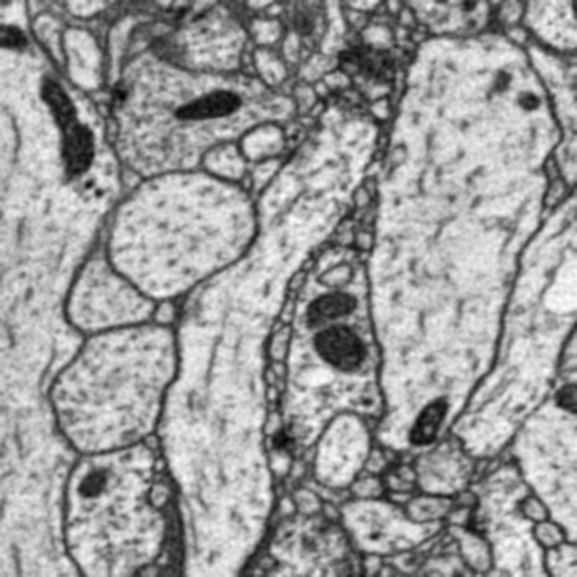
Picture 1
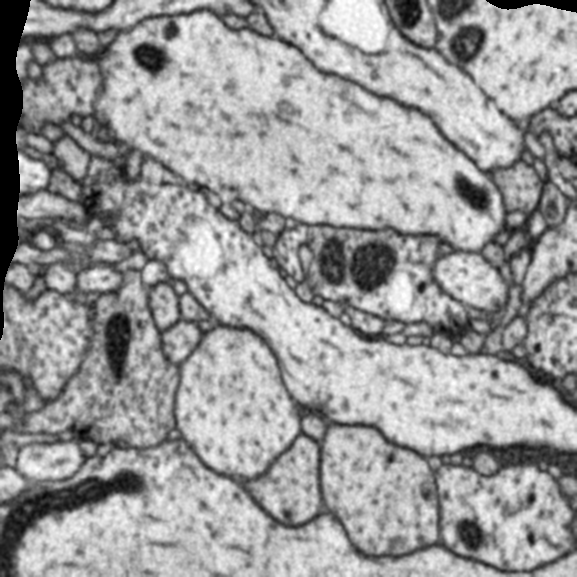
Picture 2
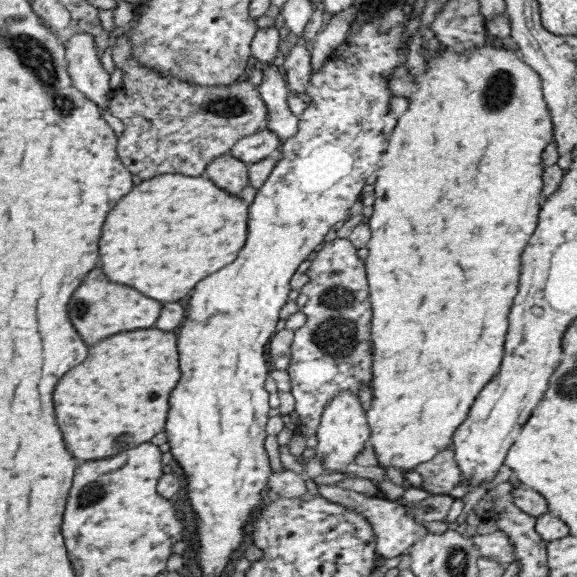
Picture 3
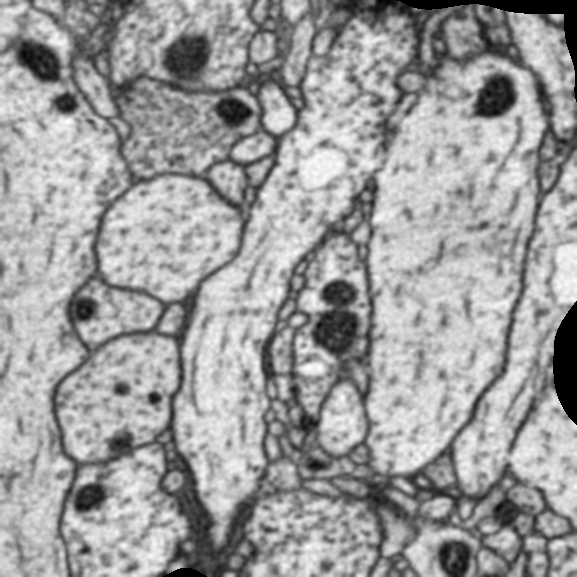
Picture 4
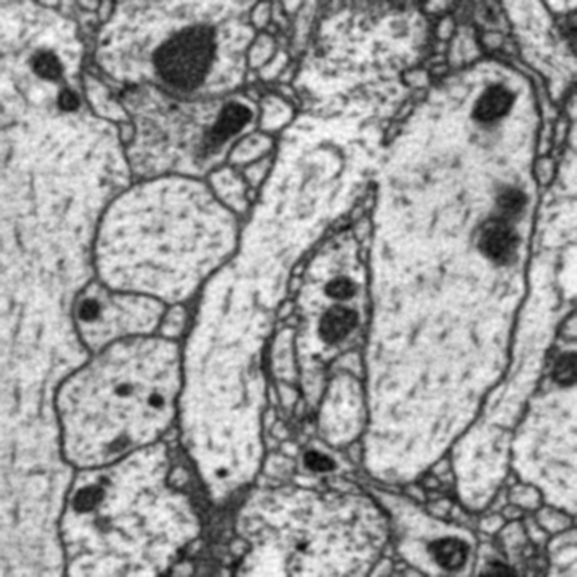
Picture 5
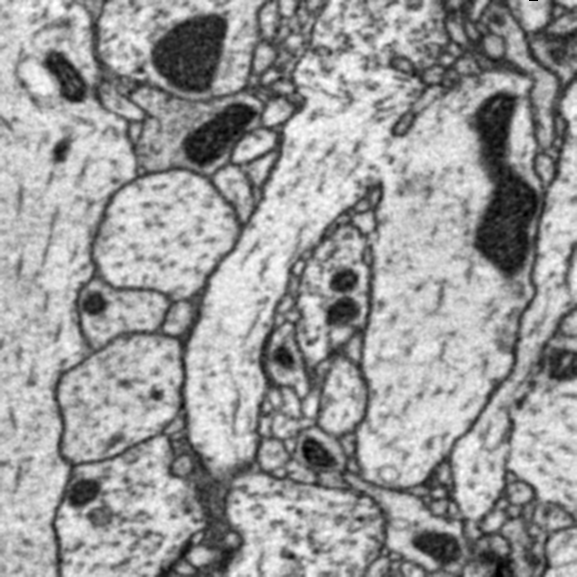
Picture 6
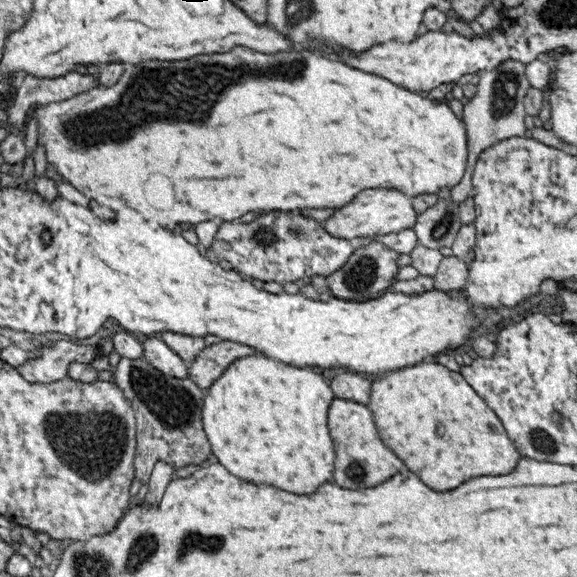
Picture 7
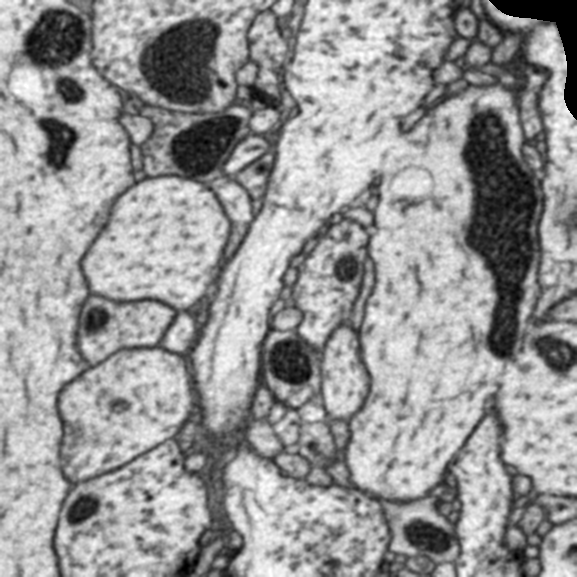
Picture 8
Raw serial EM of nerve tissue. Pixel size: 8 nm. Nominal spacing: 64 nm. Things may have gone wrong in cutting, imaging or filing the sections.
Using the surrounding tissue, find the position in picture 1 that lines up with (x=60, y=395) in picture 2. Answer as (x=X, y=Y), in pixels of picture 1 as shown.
(x=151, y=60)

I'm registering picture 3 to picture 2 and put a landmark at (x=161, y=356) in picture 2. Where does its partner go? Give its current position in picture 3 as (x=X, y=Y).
(x=209, y=152)

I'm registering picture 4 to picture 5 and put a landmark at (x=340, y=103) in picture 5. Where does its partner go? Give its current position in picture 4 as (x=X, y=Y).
(x=340, y=103)

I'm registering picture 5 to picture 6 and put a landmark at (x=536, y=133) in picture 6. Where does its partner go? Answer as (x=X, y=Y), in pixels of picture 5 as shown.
(x=531, y=132)

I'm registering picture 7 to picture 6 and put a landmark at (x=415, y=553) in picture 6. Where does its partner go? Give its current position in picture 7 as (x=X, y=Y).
(x=520, y=105)

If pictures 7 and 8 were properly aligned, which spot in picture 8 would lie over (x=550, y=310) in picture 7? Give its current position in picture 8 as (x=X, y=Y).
(x=211, y=539)

